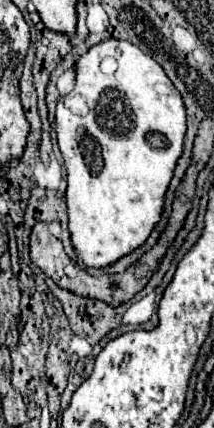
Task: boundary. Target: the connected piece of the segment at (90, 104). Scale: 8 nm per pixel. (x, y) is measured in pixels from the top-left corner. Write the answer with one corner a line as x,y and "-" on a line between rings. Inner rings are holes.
109,39
91,47
75,65
75,89
57,105
57,141
67,167
71,241
87,267
107,267
141,247
161,221
165,193
183,153
185,103
163,67
133,43

